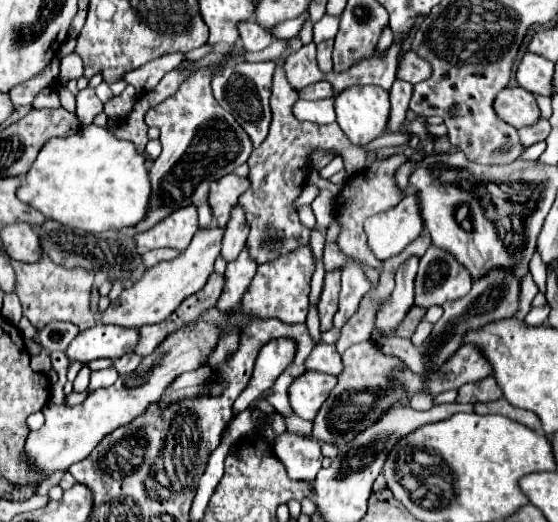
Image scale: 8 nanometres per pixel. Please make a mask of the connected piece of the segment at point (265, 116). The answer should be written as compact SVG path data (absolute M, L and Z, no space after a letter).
M262 61L262 63L226 63L212 79L214 97L228 113L234 115L234 119L242 125L242 129L248 133L252 147L256 149L262 145L262 141L268 135L272 113L268 105L270 97L270 79L274 73L274 61Z

